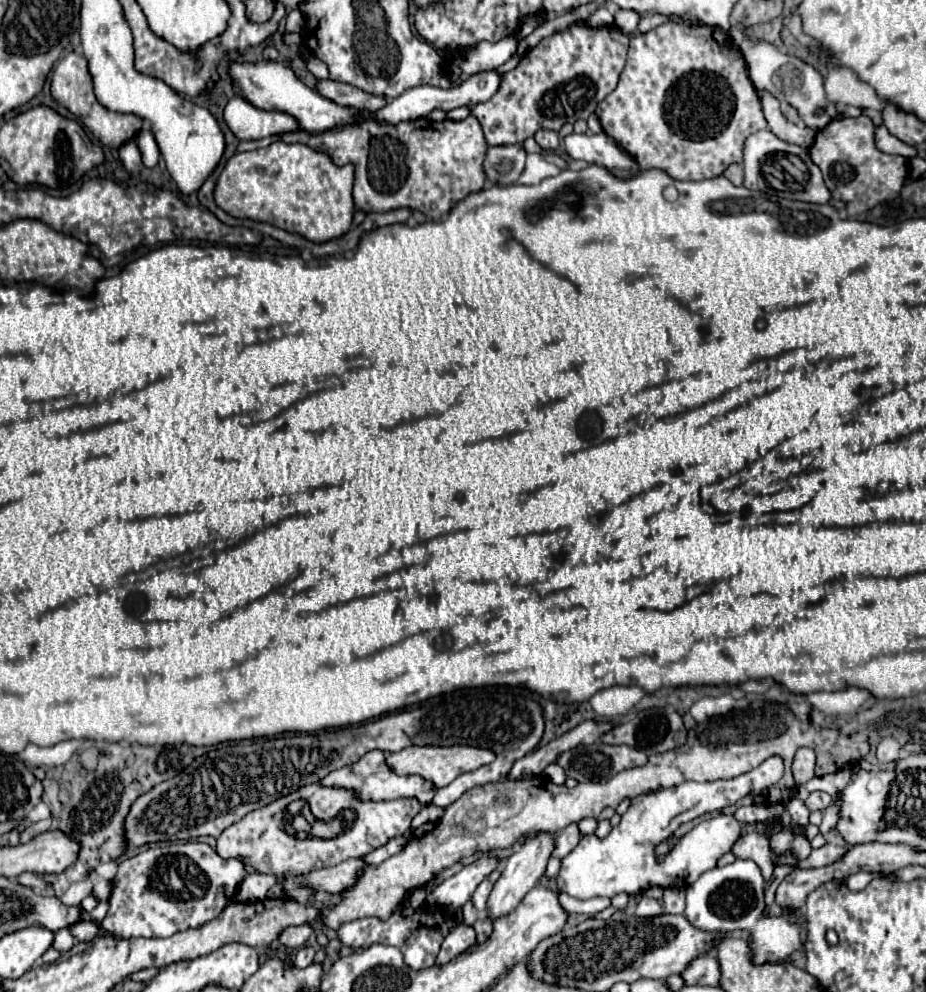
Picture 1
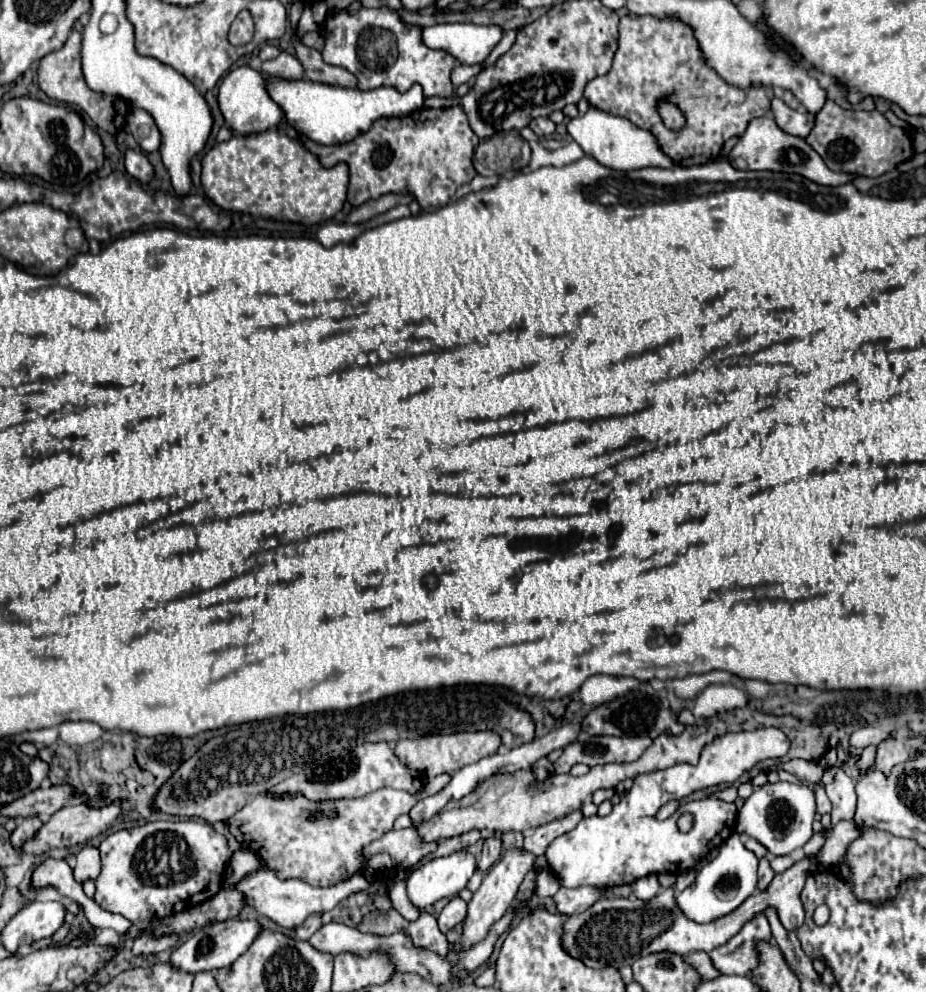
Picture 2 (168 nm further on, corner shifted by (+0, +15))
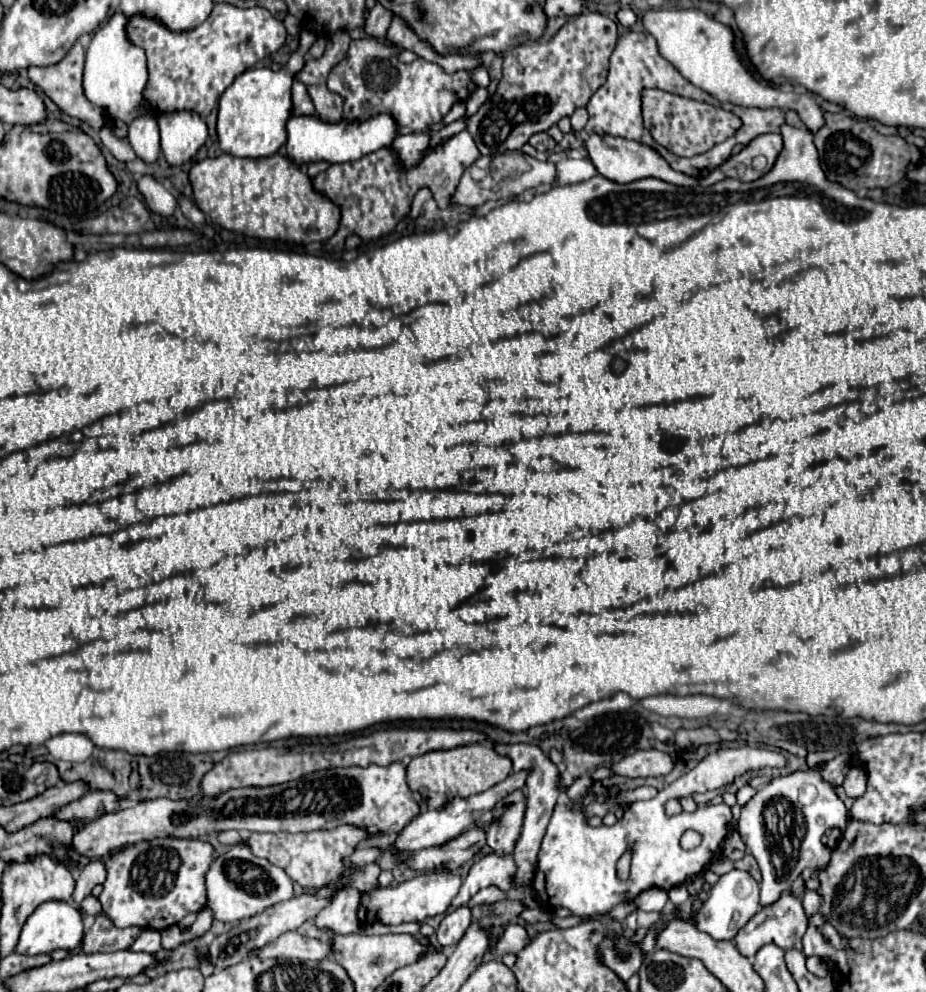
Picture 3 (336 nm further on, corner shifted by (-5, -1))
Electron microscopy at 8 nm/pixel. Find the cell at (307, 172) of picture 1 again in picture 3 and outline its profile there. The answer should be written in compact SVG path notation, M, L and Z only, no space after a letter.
M222 154L218 158L206 158L196 162L190 170L190 182L194 188L194 202L198 208L210 216L210 220L226 230L242 232L246 236L264 238L264 240L282 240L282 242L324 242L330 240L340 226L340 206L318 192L312 184L312 178L294 164L288 156L274 154L268 158L236 158L232 154Z

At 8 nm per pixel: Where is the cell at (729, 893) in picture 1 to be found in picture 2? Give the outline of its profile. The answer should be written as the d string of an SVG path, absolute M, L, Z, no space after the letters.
M733 832L719 848L719 856L711 862L707 862L699 872L691 886L687 886L683 892L675 896L677 906L683 910L683 914L693 922L713 922L729 912L733 912L741 902L745 902L755 892L757 882L757 858L753 852L749 852L741 840L739 832Z

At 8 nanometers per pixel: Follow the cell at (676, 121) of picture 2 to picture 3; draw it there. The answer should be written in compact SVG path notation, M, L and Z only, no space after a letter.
M656 88L642 92L642 116L644 116L646 128L650 130L650 134L654 136L654 140L658 144L662 144L672 154L686 156L686 158L702 154L702 152L710 150L714 144L724 142L742 124L738 120L738 116L734 116L728 110L716 108L706 102L682 98L682 96L676 96L670 92L662 92Z

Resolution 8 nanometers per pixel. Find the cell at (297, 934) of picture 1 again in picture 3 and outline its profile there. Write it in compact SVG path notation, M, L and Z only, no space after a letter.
M236 844L226 854L214 860L210 876L206 876L206 888L208 906L212 908L216 920L222 922L252 918L256 914L262 914L266 908L272 908L274 904L286 902L294 896L294 884L286 876L286 872L270 864L266 858L254 856L246 844Z

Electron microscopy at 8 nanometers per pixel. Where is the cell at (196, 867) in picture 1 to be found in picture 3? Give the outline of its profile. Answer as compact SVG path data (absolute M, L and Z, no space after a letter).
M154 838L154 840L144 840L132 846L126 846L114 854L110 854L104 864L108 878L104 882L104 890L100 894L100 904L102 904L102 914L112 920L116 928L154 928L154 930L164 930L168 926L178 924L186 914L190 912L200 912L208 904L208 894L206 894L206 884L204 876L210 870L214 862L214 848L210 842L202 842L198 838Z

